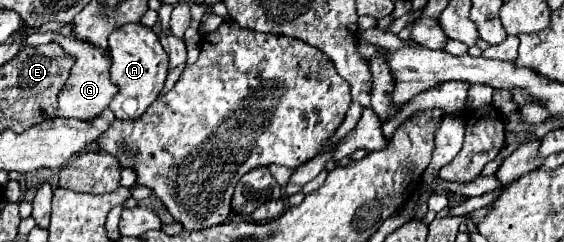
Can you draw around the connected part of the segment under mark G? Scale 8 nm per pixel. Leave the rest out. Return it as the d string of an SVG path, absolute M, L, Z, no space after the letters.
M74 36L70 38L56 38L56 42L76 58L74 68L70 70L68 80L64 82L58 102L56 102L56 116L58 118L75 118L76 120L92 120L98 116L104 108L108 108L112 96L118 92L118 88L110 82L110 56L106 52L100 52L100 48L92 48L92 44L78 42Z

